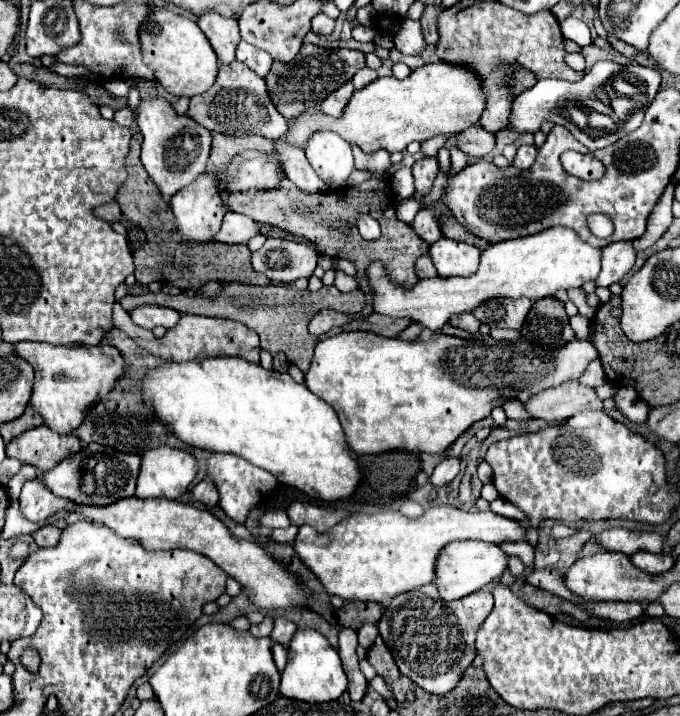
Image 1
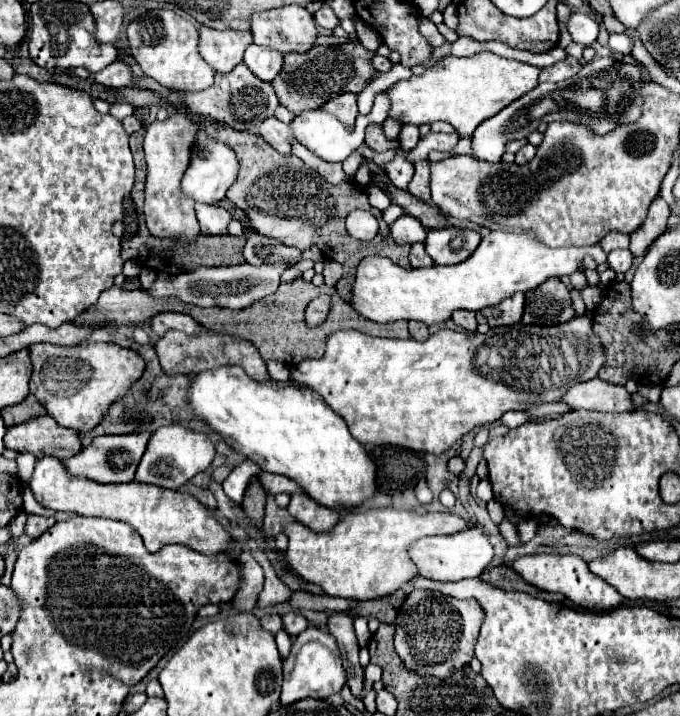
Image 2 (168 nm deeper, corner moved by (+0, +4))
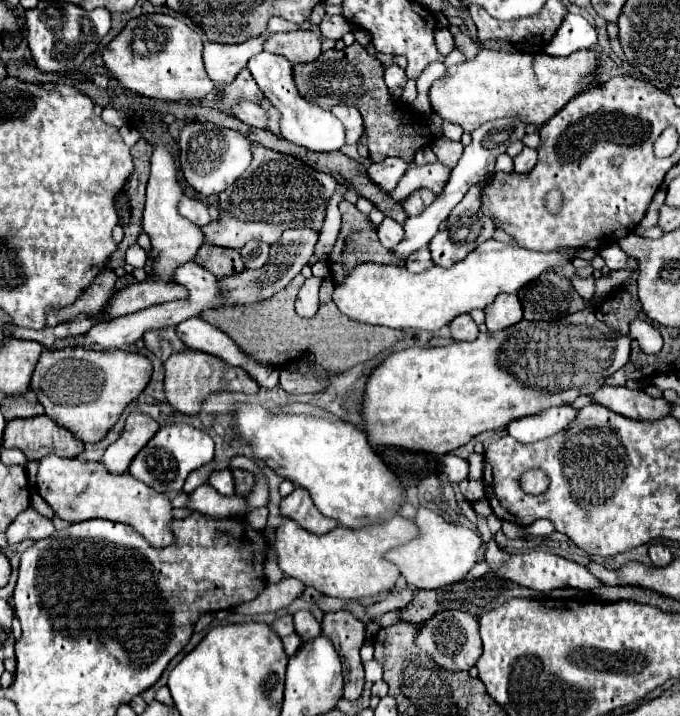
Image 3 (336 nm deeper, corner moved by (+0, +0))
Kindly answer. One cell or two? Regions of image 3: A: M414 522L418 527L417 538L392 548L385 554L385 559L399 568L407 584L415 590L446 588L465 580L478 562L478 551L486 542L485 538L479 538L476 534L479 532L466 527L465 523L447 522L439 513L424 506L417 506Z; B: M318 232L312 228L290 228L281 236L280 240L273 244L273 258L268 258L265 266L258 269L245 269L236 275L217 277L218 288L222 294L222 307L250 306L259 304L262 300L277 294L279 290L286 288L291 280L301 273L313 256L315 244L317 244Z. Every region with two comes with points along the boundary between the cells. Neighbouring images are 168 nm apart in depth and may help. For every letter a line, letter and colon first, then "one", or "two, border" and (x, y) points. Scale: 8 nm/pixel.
A: one
B: one

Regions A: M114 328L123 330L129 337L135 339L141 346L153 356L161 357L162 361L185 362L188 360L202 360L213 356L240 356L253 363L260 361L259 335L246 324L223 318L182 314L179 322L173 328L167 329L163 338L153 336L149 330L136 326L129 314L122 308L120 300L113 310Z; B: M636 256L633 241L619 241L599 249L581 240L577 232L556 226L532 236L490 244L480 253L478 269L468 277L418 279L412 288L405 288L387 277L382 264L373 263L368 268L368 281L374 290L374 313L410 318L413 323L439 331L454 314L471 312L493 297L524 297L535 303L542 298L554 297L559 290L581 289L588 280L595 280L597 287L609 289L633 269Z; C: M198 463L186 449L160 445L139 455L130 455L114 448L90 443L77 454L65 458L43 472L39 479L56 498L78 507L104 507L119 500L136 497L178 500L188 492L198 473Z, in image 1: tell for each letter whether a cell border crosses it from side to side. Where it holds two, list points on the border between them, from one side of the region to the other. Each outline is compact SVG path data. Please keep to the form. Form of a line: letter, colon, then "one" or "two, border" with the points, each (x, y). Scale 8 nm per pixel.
A: one
B: two, border (602, 249), (601, 268), (595, 280)
C: two, border (142, 456), (135, 481), (134, 496)

